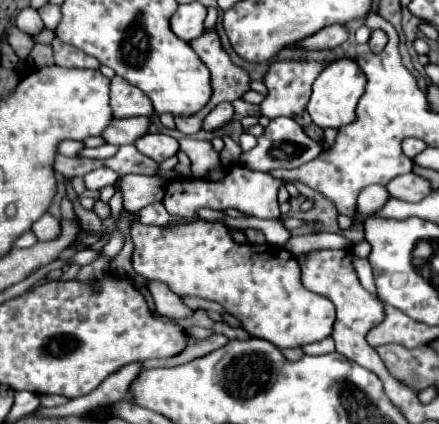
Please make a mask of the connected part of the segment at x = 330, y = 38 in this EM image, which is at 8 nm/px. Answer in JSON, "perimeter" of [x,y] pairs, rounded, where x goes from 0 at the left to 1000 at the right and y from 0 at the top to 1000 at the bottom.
{"perimeter":[[[752,59],[720,83],[692,92],[683,106],[697,116],[743,116],[743,111],[765,111],[793,92],[793,64],[788,59]]]}

